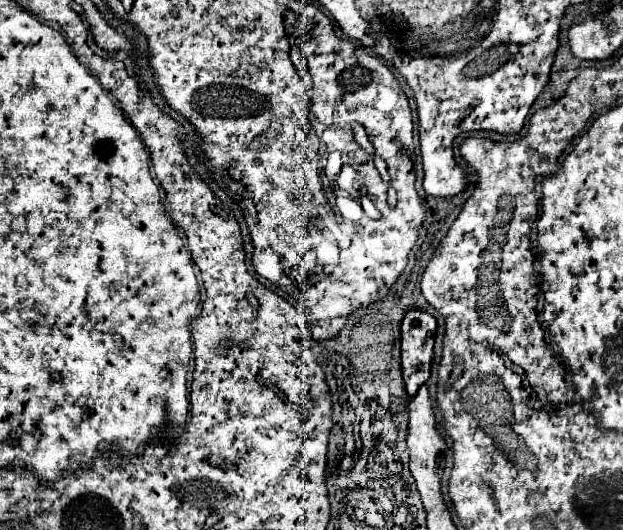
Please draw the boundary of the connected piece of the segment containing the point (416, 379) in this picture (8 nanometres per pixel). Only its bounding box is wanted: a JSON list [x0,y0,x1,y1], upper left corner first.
[401,308,437,396]

